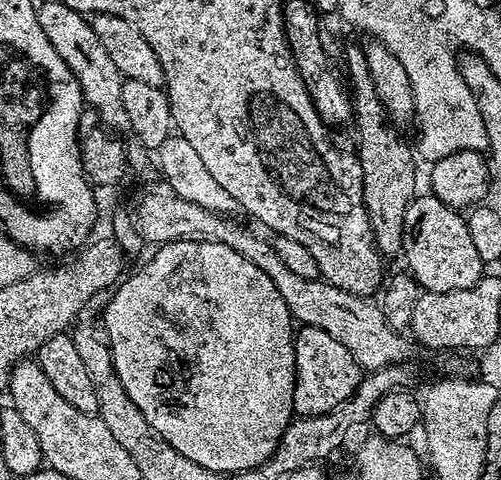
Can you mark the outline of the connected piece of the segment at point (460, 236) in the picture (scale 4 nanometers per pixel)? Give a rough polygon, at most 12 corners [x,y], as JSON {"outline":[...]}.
{"outline":[[407,206],[404,256],[426,292],[467,290],[483,262],[466,217]]}

